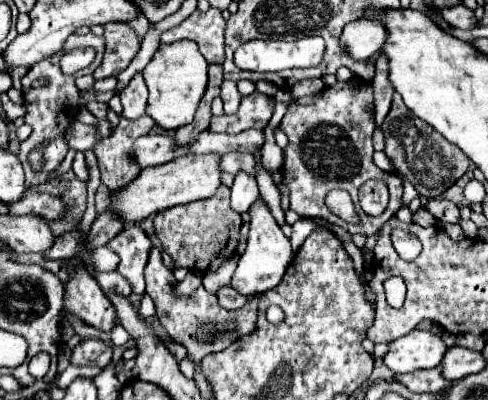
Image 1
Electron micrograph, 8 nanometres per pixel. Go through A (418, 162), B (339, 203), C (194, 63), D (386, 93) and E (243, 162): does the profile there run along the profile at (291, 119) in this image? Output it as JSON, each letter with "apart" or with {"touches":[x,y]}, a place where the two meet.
{"A":{"touches":[396,174]},"B":{"touches":[337,214]},"C":"apart","D":{"touches":[373,95]},"E":"apart"}

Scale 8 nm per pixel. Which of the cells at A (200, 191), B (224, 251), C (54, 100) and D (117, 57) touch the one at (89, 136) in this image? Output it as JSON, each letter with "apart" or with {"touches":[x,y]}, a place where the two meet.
{"A":"apart","B":"apart","C":{"touches":[65,133]},"D":"apart"}

